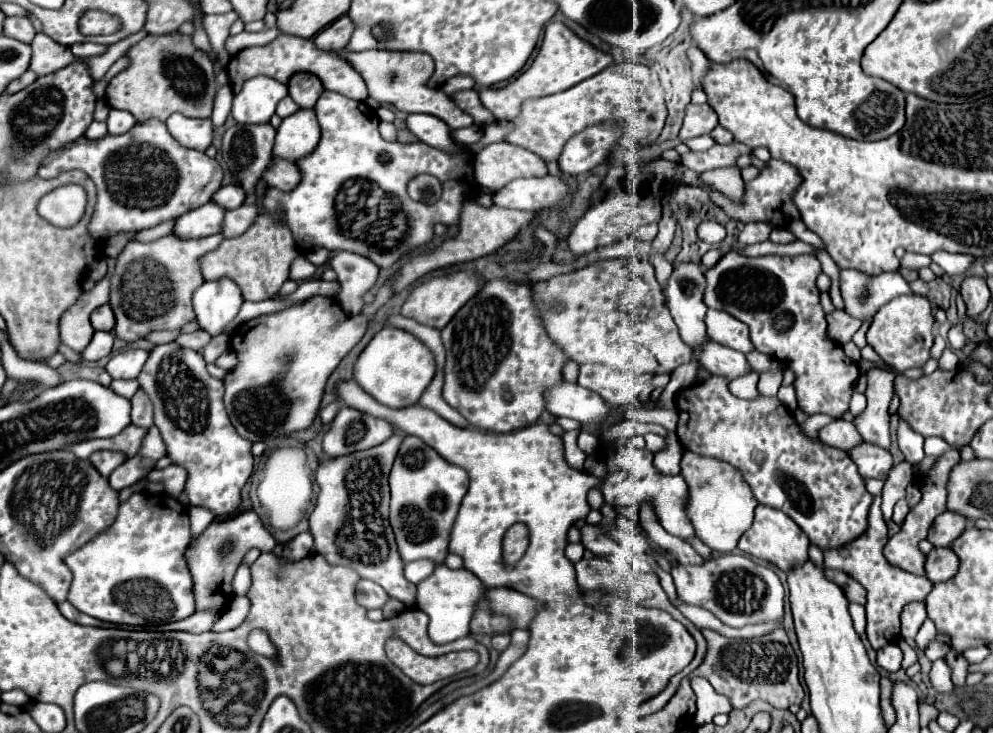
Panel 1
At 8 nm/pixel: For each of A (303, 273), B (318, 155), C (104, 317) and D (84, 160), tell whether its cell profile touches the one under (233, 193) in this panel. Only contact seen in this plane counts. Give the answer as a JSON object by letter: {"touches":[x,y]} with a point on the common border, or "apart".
{"A":"apart","B":"apart","C":"apart","D":{"touches":[214,192]}}

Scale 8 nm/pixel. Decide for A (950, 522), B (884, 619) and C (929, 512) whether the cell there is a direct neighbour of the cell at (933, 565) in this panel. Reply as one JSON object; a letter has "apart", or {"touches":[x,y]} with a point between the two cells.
{"A":{"touches":[941,546]},"B":{"touches":[928,579]},"C":{"touches":[923,565]}}

